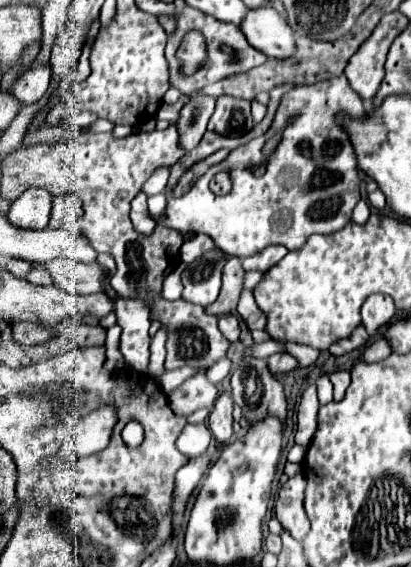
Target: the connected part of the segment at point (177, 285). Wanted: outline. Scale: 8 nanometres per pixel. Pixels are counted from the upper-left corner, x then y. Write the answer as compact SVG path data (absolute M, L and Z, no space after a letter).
M181 263L173 273L169 273L169 277L163 283L161 289L161 297L167 301L177 301L181 299L181 271L185 269L185 263Z

